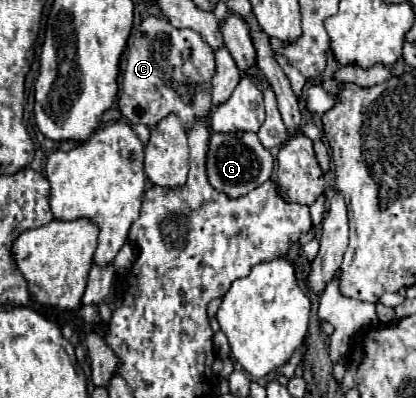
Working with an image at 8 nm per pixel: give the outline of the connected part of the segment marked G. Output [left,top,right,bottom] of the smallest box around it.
[207,132,273,198]

